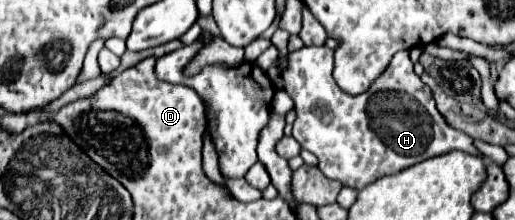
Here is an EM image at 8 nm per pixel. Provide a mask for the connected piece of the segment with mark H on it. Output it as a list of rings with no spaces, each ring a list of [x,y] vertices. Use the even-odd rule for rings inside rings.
[[[305,46],[289,54],[289,66],[281,74],[285,92],[293,102],[297,100],[293,136],[303,150],[317,156],[317,166],[327,178],[361,190],[377,178],[397,174],[443,152],[461,150],[479,154],[473,140],[465,132],[451,128],[437,112],[429,86],[413,72],[409,50],[397,52],[387,70],[359,96],[349,96],[337,88],[331,76],[333,67],[334,50],[327,46]]]

